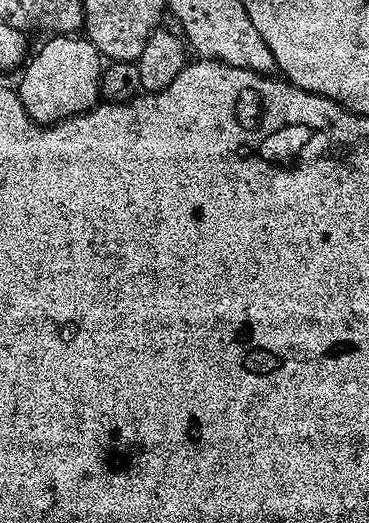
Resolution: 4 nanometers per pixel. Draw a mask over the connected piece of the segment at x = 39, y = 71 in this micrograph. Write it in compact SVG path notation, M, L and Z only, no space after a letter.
M52 35L49 41L27 58L20 77L18 92L26 115L40 125L53 125L79 113L95 109L101 100L100 75L102 58L100 52L84 35Z

